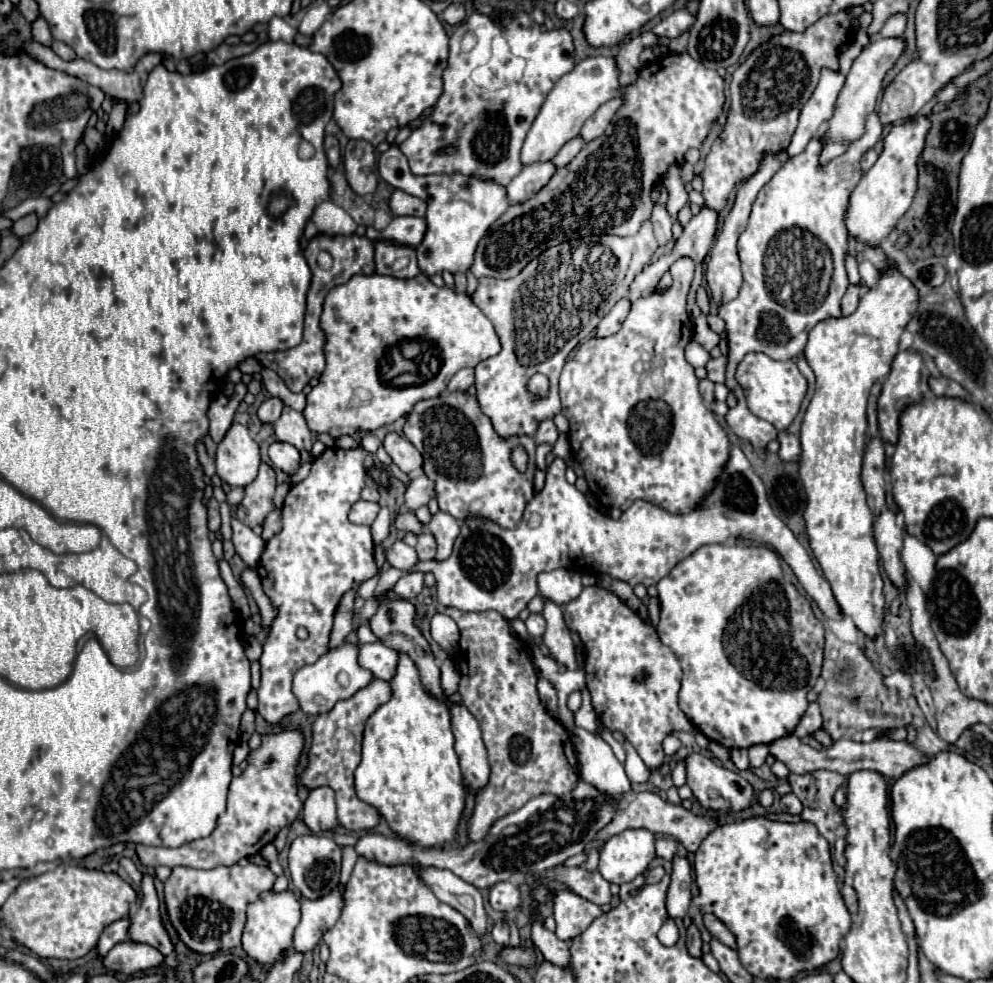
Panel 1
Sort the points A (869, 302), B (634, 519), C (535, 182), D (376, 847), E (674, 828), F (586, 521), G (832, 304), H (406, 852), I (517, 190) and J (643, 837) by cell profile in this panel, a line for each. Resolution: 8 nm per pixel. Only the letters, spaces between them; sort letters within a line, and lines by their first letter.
A
B F
C I
D H
E
G
J

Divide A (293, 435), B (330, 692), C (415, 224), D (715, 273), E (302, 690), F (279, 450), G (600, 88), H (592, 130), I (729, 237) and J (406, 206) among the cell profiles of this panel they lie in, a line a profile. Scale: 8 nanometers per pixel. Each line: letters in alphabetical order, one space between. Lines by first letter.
A
B E
C
D I
F
G
H
J

